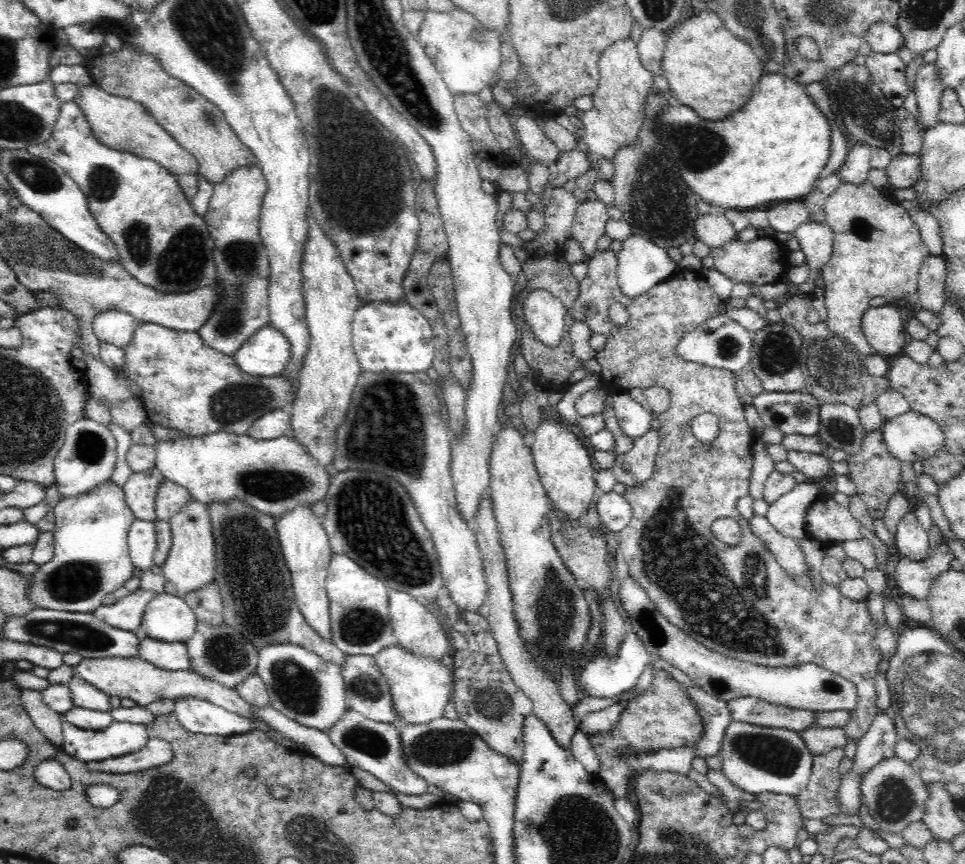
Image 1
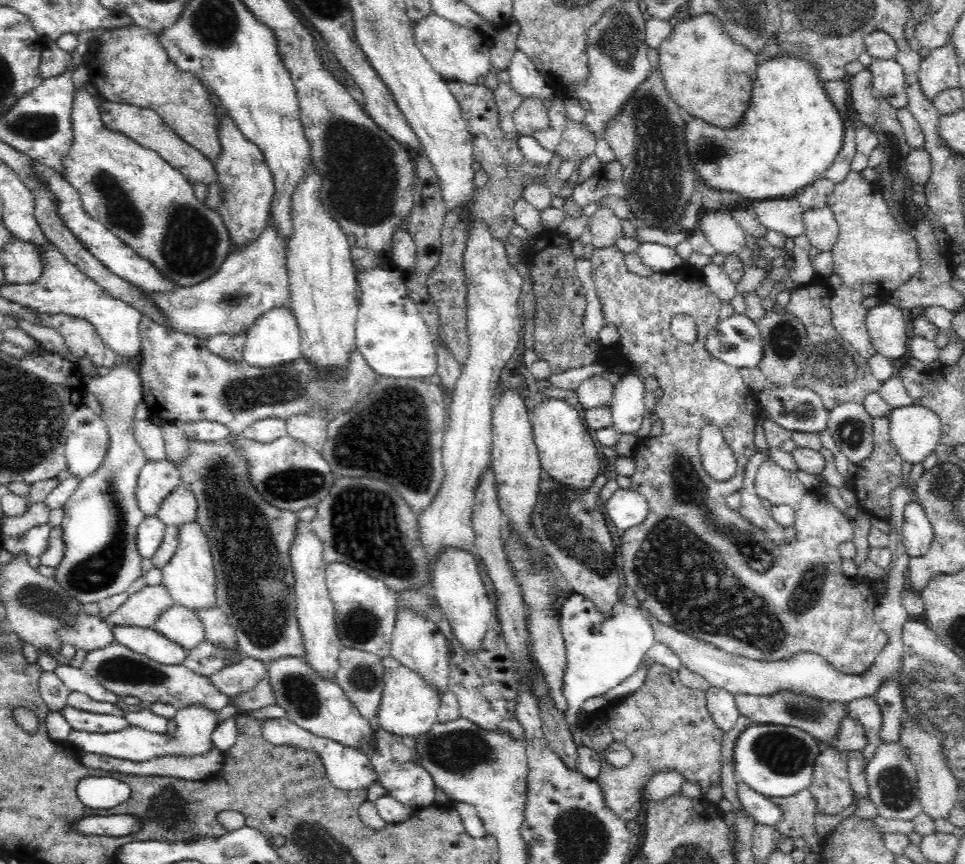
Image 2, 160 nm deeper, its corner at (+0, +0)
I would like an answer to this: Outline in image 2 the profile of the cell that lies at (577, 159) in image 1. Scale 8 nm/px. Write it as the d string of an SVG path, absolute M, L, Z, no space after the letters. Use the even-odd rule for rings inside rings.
M566 119L557 151L566 160L574 161L576 158L582 160L582 158L586 158L586 156L590 156L594 152L597 141L598 138L587 130L585 121L572 122L572 120Z

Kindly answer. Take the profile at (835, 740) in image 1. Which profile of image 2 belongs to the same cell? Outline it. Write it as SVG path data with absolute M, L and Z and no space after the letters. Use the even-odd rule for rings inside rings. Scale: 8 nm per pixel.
M844 717L840 723L838 734L833 740L832 746L824 741L819 741L820 750L825 753L837 752L847 754L851 752L863 752L868 745L867 732L864 726L852 717Z

